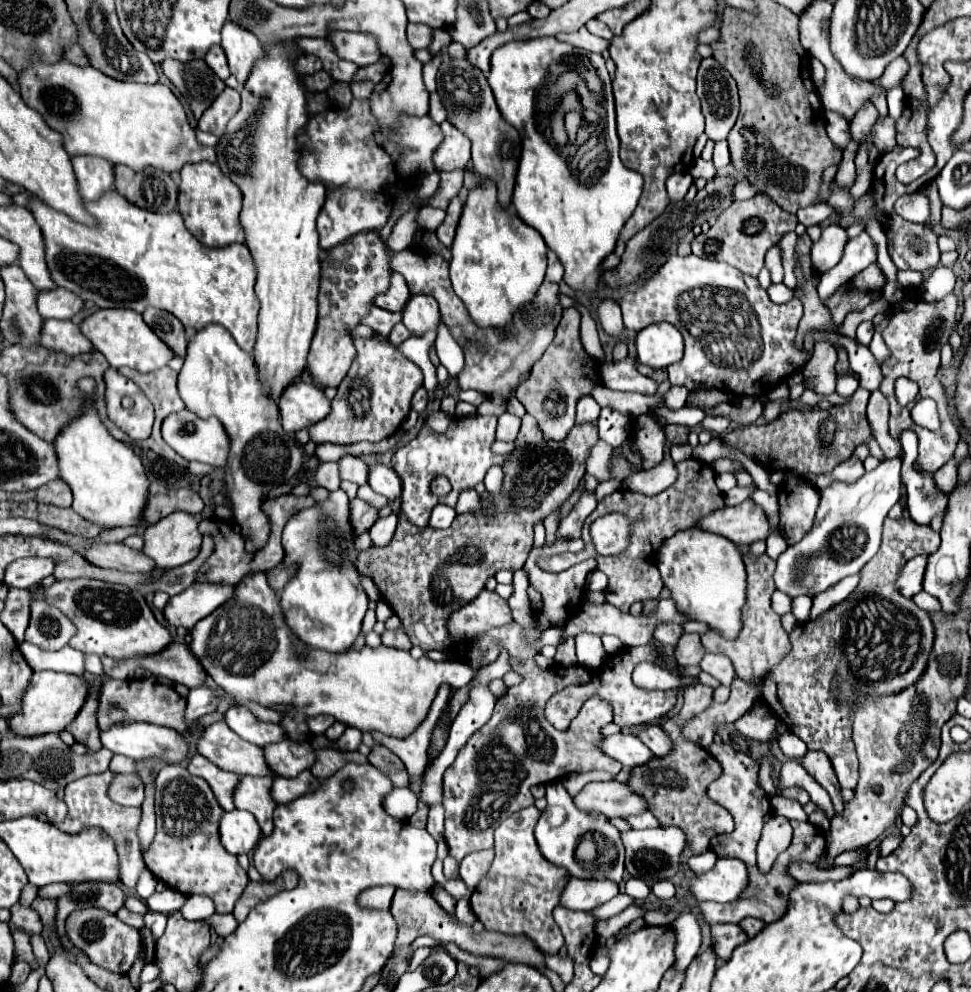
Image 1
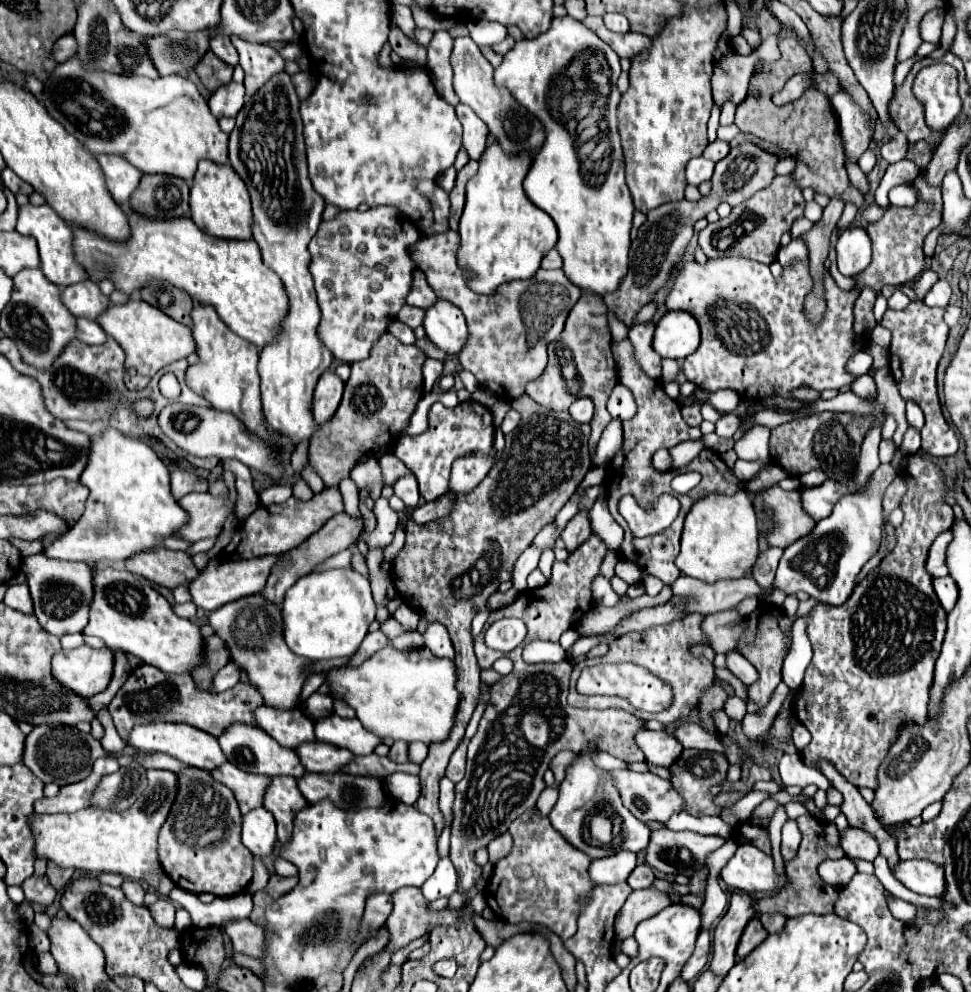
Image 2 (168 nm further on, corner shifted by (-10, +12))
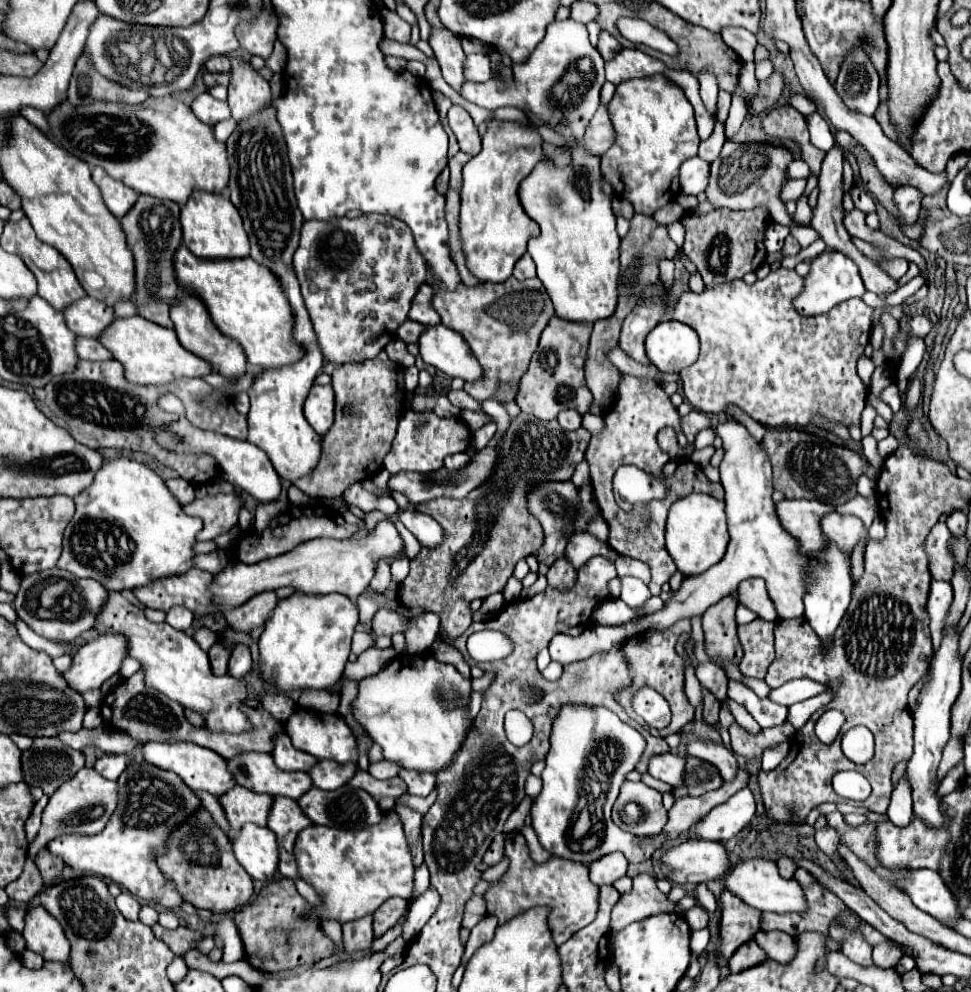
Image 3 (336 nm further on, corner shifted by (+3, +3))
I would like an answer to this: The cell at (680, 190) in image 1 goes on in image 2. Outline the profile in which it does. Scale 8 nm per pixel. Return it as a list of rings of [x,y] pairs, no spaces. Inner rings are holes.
[[[702,156],[692,158],[686,164],[686,180],[688,184],[694,184],[694,186],[700,186],[704,180],[710,180],[712,172],[714,172],[714,162],[708,162]]]

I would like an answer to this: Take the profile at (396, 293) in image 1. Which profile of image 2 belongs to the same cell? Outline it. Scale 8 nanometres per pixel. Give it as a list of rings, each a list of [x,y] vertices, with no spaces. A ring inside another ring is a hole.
[[[414,270],[414,282],[412,282],[412,288],[406,296],[406,304],[412,304],[412,306],[418,306],[418,308],[426,310],[434,300],[436,300],[436,294],[428,286],[428,282],[424,278],[424,272]]]

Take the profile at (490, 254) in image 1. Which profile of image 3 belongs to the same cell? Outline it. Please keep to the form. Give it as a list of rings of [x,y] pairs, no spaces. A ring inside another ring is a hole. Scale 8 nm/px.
[[[495,119],[487,121],[481,153],[463,167],[459,227],[467,267],[479,281],[507,281],[513,273],[513,265],[527,251],[527,241],[539,233],[537,223],[523,211],[517,189],[543,159],[543,139],[539,131],[521,123],[497,123]]]

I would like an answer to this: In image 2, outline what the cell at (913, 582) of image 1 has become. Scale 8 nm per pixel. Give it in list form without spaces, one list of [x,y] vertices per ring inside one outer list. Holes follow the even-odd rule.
[[[944,532],[940,534],[934,544],[930,546],[930,554],[928,554],[928,560],[926,560],[926,570],[932,578],[938,578],[938,576],[946,576],[948,570],[944,570],[944,546],[948,546],[948,542],[952,540],[952,532]]]

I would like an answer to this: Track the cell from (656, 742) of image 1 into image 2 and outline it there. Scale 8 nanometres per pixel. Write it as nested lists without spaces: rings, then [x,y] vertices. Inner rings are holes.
[[[682,722],[674,730],[674,736],[684,748],[724,752],[724,746],[720,746],[720,736],[710,736],[700,724],[694,724],[694,722]]]

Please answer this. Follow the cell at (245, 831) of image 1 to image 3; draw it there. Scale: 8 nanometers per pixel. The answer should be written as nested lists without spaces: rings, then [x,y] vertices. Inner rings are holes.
[[[247,823],[233,841],[237,861],[257,881],[271,881],[279,867],[279,847],[275,833],[269,827]]]

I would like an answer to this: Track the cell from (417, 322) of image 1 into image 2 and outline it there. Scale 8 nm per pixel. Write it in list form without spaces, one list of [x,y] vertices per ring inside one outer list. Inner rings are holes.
[[[438,298],[430,308],[426,308],[422,326],[426,330],[426,336],[450,356],[458,354],[468,338],[464,314],[452,302],[442,298]]]

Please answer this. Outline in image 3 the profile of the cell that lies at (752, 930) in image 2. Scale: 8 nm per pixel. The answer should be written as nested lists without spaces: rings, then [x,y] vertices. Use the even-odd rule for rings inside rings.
[[[755,941],[743,943],[743,947],[739,947],[739,951],[735,951],[735,955],[729,959],[729,969],[731,973],[741,973],[745,969],[761,965],[765,959],[765,951]]]

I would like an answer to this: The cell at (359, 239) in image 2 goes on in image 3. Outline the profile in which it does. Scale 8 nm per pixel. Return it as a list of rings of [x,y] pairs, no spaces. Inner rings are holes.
[[[375,213],[359,215],[355,219],[331,217],[327,221],[305,221],[299,247],[293,255],[293,267],[321,353],[327,361],[337,365],[375,359],[375,355],[397,337],[397,329],[407,321],[413,297],[427,277],[427,263],[415,247],[411,229],[399,219]]]

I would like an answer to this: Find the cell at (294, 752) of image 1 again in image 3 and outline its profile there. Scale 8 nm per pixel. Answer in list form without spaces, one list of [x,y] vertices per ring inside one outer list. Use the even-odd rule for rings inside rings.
[[[317,761],[317,765],[309,771],[313,785],[325,791],[333,791],[337,787],[343,787],[349,783],[349,779],[355,775],[357,765],[355,763],[337,763],[337,761]]]

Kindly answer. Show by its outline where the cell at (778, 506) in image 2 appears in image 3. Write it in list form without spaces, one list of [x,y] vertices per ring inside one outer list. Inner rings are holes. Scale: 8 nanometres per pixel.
[[[785,499],[777,503],[777,513],[783,527],[791,531],[791,535],[797,535],[803,551],[813,553],[825,549],[829,543],[821,529],[821,519],[833,511],[833,505],[807,499]]]

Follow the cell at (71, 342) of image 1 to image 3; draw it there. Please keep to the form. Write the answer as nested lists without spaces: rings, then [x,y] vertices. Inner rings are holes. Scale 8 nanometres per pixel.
[[[77,339],[77,353],[85,361],[109,361],[113,355],[97,339]]]

